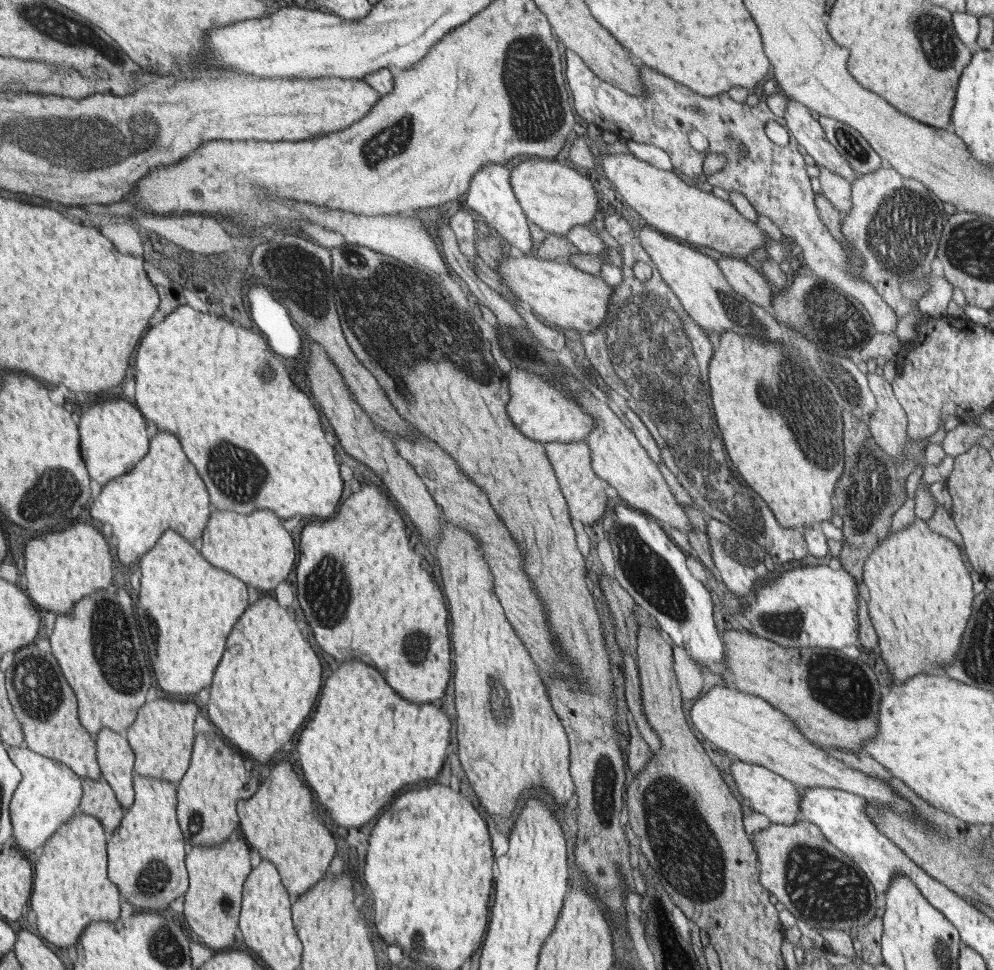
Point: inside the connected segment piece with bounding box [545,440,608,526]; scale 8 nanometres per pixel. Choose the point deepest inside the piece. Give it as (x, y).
(586, 493)

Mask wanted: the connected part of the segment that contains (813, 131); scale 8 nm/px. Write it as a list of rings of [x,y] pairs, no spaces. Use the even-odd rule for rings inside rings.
[[[792,98],[786,101],[788,108],[783,117],[793,141],[804,147],[817,166],[824,166],[850,182],[855,181],[857,172],[828,140],[819,120],[812,117],[809,108]]]

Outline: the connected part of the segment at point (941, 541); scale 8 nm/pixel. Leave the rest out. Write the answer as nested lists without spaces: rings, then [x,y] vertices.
[[[915,517],[912,524],[893,535],[889,534],[874,551],[870,552],[863,566],[863,585],[868,596],[867,607],[869,617],[879,640],[878,650],[882,654],[882,660],[886,663],[886,668],[890,670],[893,678],[906,681],[908,678],[920,674],[920,672],[937,674],[941,671],[942,666],[954,662],[954,656],[958,652],[966,625],[972,614],[971,608],[975,595],[972,590],[970,573],[966,570],[962,562],[960,550],[958,550],[958,546],[953,541],[944,536],[940,536],[940,534],[936,534],[933,530],[929,529],[927,523],[922,518]]]

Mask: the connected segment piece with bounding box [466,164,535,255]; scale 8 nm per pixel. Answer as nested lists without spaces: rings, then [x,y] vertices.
[[[486,164],[472,176],[468,190],[466,196],[466,204],[470,206],[468,210],[470,212],[474,210],[490,228],[494,228],[495,232],[504,238],[503,244],[507,251],[523,255],[533,253],[535,243],[528,229],[529,220],[514,195],[510,185],[510,171],[506,167],[502,164]]]

